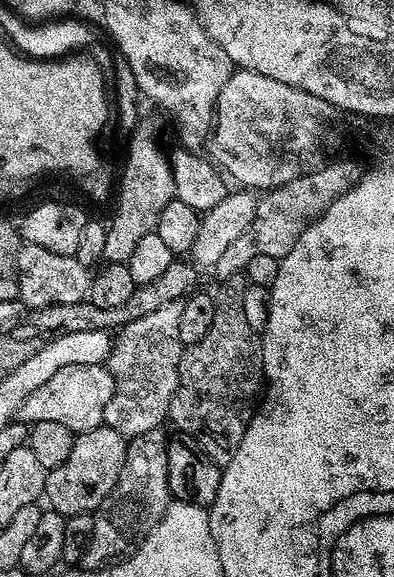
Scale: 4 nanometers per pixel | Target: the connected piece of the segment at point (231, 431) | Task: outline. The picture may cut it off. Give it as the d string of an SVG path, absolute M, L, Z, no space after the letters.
M242 275L227 277L219 284L222 286L214 297L216 315L212 319L212 327L208 335L200 339L200 343L183 348L180 379L170 400L169 424L174 424L179 434L197 441L206 450L208 459L215 461L219 467L232 463L232 455L236 455L236 447L240 447L240 439L244 439L244 431L254 418L260 401L260 390L264 385L262 338L259 330L248 327L248 319L244 319L244 291L247 284Z

